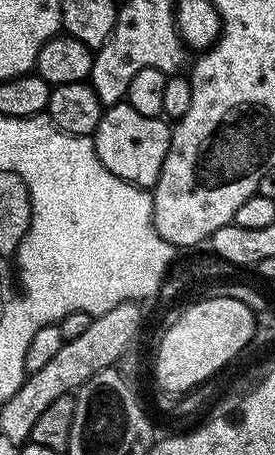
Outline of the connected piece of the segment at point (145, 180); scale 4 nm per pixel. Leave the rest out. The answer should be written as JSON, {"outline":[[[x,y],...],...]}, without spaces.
{"outline":[[[119,100],[102,111],[93,135],[95,151],[101,164],[105,164],[113,176],[121,176],[121,180],[134,186],[153,188],[159,182],[161,168],[169,152],[171,131],[172,127],[162,117],[141,116],[137,108]]]}

